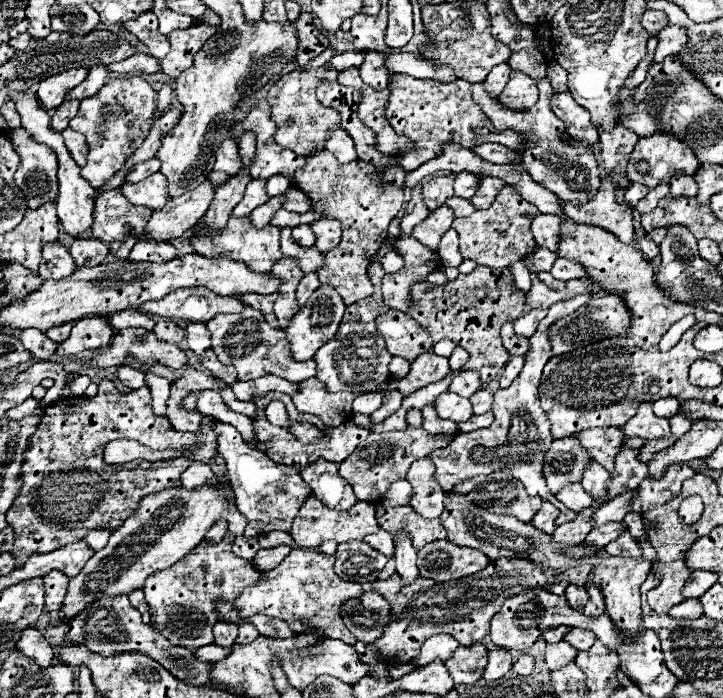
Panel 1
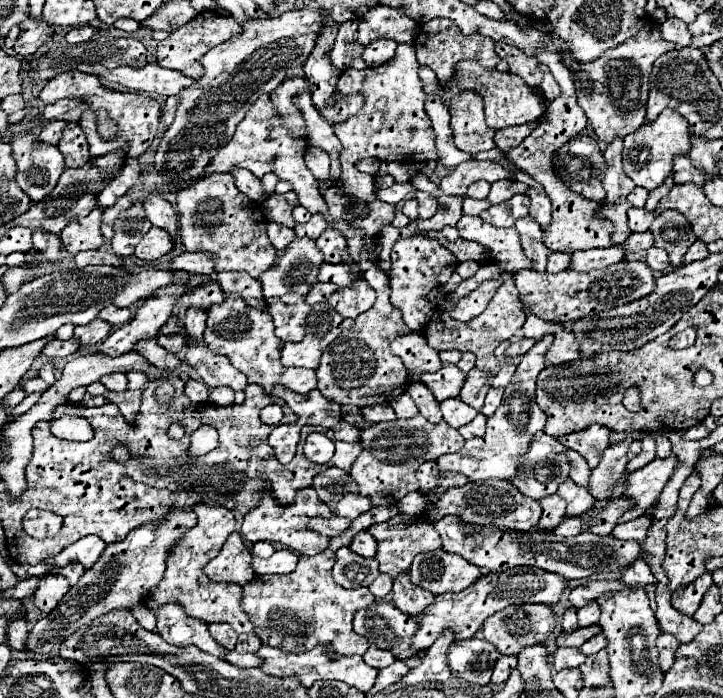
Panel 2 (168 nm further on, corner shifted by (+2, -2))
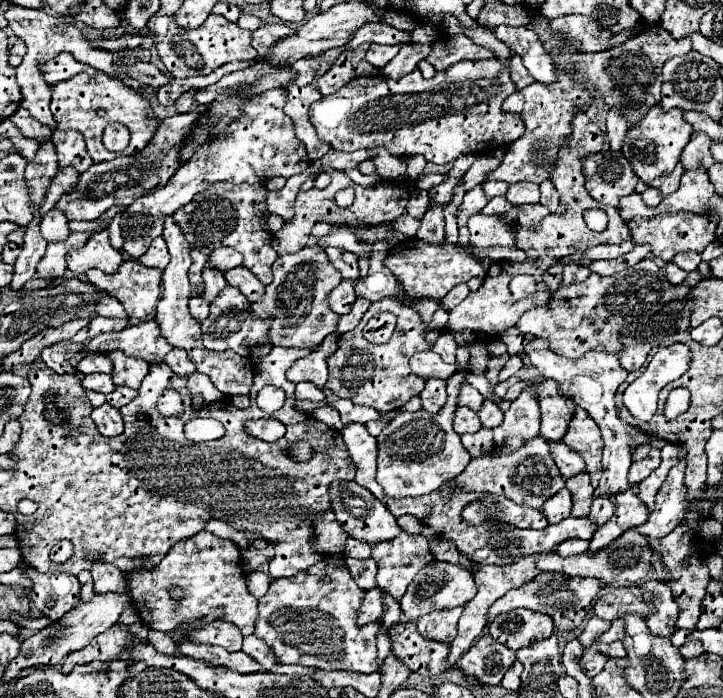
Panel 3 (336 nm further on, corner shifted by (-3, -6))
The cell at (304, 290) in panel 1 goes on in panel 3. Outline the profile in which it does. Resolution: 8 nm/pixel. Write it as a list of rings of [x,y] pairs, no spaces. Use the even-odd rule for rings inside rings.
[[[342,281],[328,297],[328,303],[330,307],[338,313],[338,315],[344,315],[352,309],[352,303],[356,299],[356,291],[354,291],[354,283],[352,281]]]

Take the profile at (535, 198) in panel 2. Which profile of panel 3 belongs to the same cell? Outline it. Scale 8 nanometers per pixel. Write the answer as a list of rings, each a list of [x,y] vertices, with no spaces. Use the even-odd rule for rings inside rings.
[[[546,179],[544,183],[540,183],[540,191],[542,191],[542,197],[540,197],[540,203],[544,207],[550,209],[550,213],[554,213],[558,209],[558,201],[560,201],[560,195],[556,191],[556,187],[552,185],[550,179]]]

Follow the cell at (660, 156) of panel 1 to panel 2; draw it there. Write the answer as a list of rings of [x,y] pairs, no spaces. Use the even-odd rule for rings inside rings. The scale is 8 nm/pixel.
[[[665,109],[655,123],[645,123],[643,129],[627,135],[623,139],[623,169],[633,179],[635,185],[653,191],[659,187],[673,171],[673,159],[677,155],[687,155],[691,151],[691,135],[687,121],[673,109]]]

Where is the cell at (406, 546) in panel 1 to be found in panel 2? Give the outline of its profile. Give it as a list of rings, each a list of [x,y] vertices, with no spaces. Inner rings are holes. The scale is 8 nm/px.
[[[401,573],[399,577],[393,579],[393,603],[395,607],[399,607],[403,613],[417,617],[419,613],[423,613],[423,609],[427,605],[433,603],[433,593],[427,593],[425,589],[419,589],[411,583],[409,573]]]

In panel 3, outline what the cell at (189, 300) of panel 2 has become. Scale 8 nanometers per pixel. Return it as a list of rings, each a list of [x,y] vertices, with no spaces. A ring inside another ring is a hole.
[[[206,263],[206,267],[204,267],[202,279],[204,279],[204,285],[206,285],[202,297],[204,297],[206,301],[214,301],[216,295],[226,287],[226,279],[224,279],[224,275],[220,273],[220,269],[212,269],[208,263]]]

